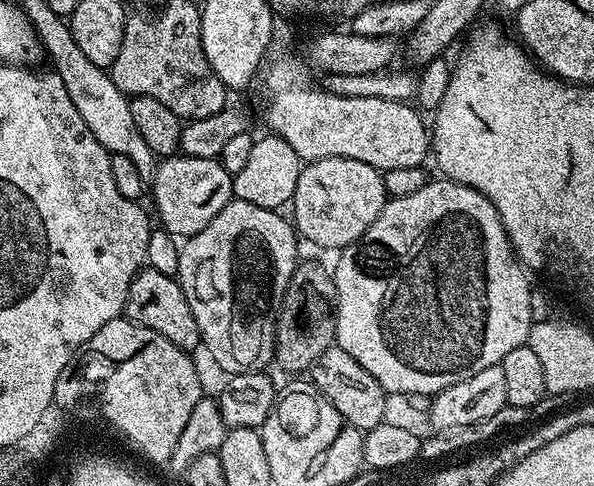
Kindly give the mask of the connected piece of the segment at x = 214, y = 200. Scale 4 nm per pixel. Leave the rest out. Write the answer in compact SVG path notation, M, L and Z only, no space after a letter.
M177 154L161 159L152 173L150 196L160 215L159 227L177 238L187 238L206 230L210 222L233 197L233 176L220 164L219 159L190 157Z

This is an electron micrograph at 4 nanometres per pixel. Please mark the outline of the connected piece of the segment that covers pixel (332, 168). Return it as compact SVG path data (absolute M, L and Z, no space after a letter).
M322 158L305 163L298 174L298 182L290 201L291 219L294 227L301 237L304 236L312 244L320 248L333 248L339 250L347 244L352 244L364 231L378 218L384 209L386 193L384 178L378 168L366 166L366 162L358 162L354 158Z

